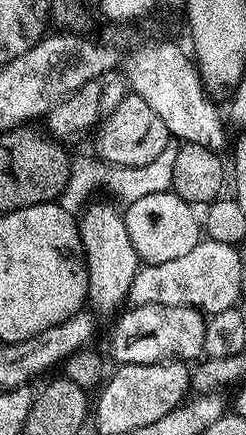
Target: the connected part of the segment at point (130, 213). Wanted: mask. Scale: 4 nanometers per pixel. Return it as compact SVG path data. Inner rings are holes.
M172 191L143 195L143 199L128 202L124 215L127 235L131 237L131 247L147 265L179 259L181 253L191 251L191 247L195 247L203 239L203 225L199 220L198 210Z

